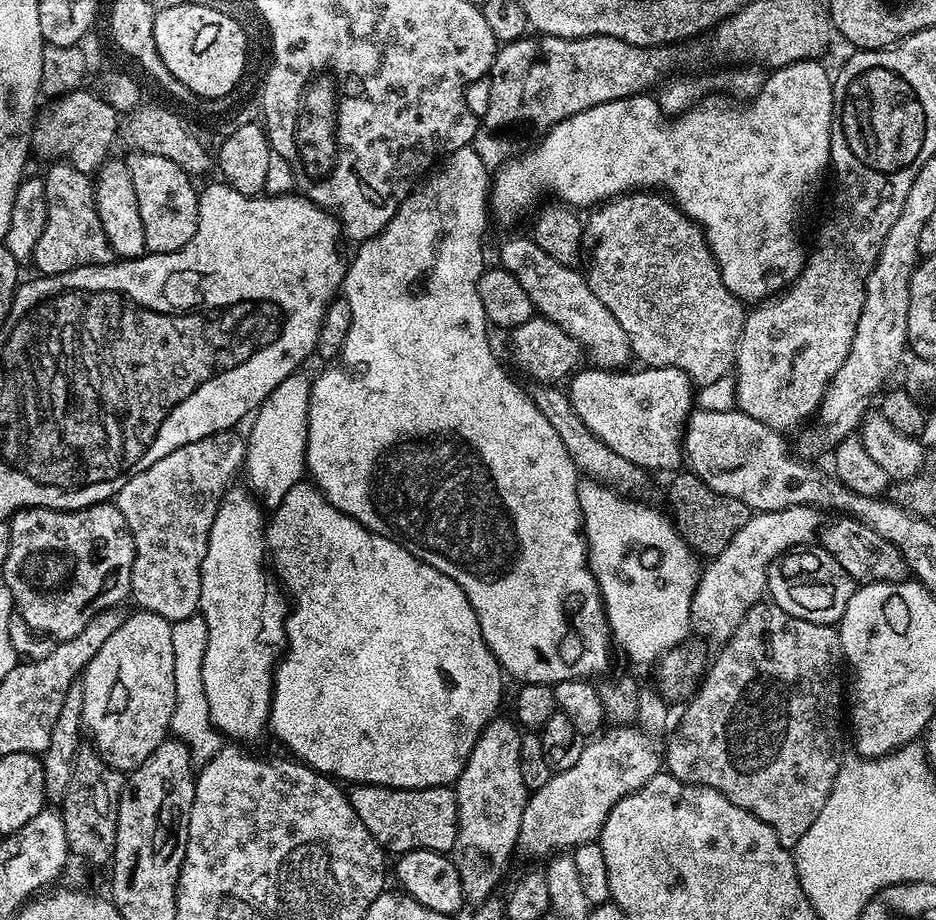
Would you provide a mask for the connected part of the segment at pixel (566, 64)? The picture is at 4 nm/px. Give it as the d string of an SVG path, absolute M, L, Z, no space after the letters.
M540 36L535 38L536 40L532 39L525 38L505 43L497 51L490 79L487 81L488 105L484 108L484 116L482 112L483 123L485 120L489 124L487 125L489 129L500 130L498 128L508 128L511 124L544 124L543 126L557 124L594 106L647 93L652 90L648 88L655 89L661 81L671 77L675 73L672 72L675 68L680 68L692 60L693 45L688 42L664 44L661 48L639 48L630 46L630 42L605 36L591 36L577 40L557 36Z

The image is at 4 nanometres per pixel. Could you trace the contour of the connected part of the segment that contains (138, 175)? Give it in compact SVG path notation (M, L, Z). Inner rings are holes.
M129 151L126 163L138 194L138 214L142 214L142 230L146 230L146 249L154 252L177 252L194 238L200 217L200 197L193 177L189 176L170 158L156 153Z

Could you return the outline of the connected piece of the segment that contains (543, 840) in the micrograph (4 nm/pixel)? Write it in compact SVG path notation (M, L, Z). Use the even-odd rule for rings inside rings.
M636 726L608 729L609 732L603 731L585 743L582 758L570 770L555 773L542 790L529 795L521 820L520 852L548 858L561 850L575 850L580 844L593 843L616 803L634 794L661 771L661 753L656 753L656 744L647 731L639 732Z

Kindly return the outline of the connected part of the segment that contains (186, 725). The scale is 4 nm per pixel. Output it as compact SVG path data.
M199 614L175 621L170 630L170 643L174 646L174 698L176 699L170 732L173 737L187 744L188 753L200 766L215 758L222 747L222 736L212 724L210 706L206 702L206 690L202 686L202 662L206 654L207 637L206 622Z

